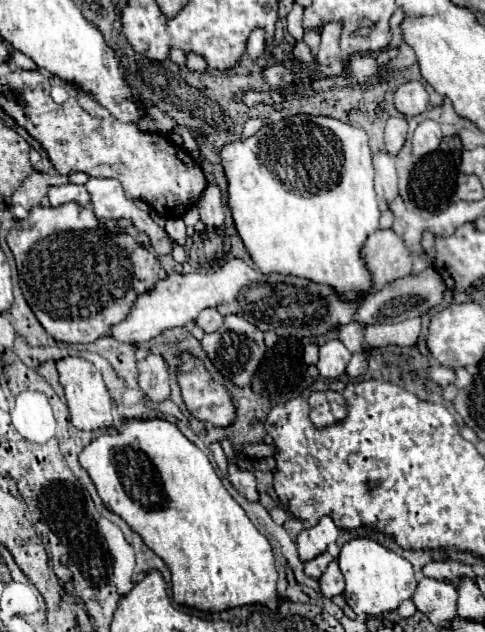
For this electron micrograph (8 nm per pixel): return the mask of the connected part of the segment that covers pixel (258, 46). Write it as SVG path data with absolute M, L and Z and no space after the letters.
M256 28L248 38L248 54L252 56L252 60L258 60L262 56L262 50L264 50L264 30Z

